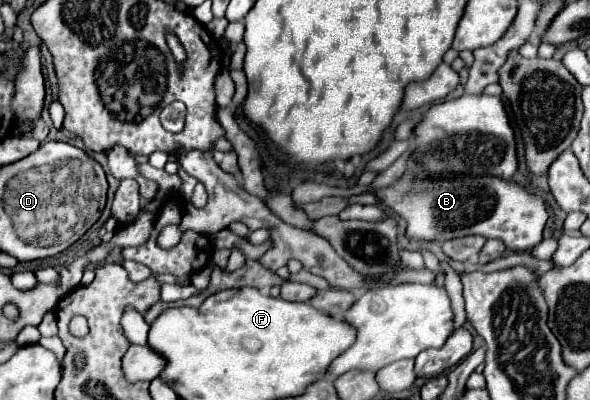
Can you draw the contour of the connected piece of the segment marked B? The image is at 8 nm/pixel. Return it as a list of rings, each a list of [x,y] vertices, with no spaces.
[[[407,171],[395,185],[379,189],[375,195],[407,221],[407,235],[419,241],[445,241],[463,235],[483,235],[485,239],[501,239],[515,253],[531,251],[543,241],[543,227],[549,211],[541,197],[527,193],[521,185],[493,177],[459,177],[449,181],[413,179]]]

